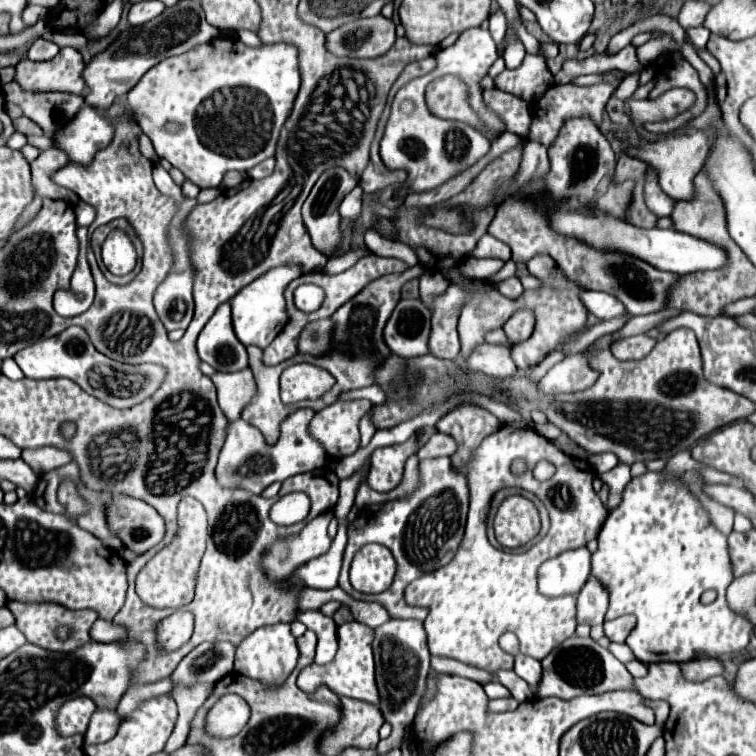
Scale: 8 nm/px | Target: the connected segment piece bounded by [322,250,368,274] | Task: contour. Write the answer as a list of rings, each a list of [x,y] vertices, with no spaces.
[[[348,250],[346,254],[336,254],[336,256],[332,256],[332,258],[326,262],[326,266],[322,268],[322,272],[338,274],[338,272],[350,268],[358,258],[362,258],[362,256],[366,256],[366,254],[368,254],[366,250]]]

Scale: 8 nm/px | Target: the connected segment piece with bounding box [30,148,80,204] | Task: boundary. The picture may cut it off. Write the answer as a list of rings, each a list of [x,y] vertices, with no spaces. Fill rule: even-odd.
[[[46,148],[40,152],[40,156],[30,164],[32,168],[32,184],[36,188],[36,200],[42,202],[44,198],[52,200],[64,200],[68,204],[78,204],[78,196],[70,192],[68,188],[62,188],[54,184],[52,174],[66,166],[66,154],[58,148]]]

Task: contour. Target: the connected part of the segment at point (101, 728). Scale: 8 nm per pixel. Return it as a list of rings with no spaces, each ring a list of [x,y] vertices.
[[[96,710],[90,726],[86,730],[84,736],[84,744],[98,744],[98,742],[108,742],[110,738],[114,738],[116,730],[118,730],[118,714],[116,712],[106,712],[106,710]]]

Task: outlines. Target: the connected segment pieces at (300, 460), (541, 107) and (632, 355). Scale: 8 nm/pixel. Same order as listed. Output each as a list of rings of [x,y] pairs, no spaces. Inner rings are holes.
[[[300,408],[290,414],[288,424],[282,424],[282,436],[272,446],[268,446],[262,432],[248,422],[232,422],[216,466],[218,484],[222,484],[222,488],[242,488],[260,494],[266,486],[274,482],[284,482],[288,476],[322,468],[326,464],[326,454],[322,446],[308,434],[308,422],[312,420],[312,416],[314,410],[310,408]]]
[[[609,73],[603,75],[604,81],[602,84],[596,84],[591,86],[578,86],[575,84],[552,84],[544,94],[542,98],[534,100],[534,120],[530,124],[530,132],[526,136],[526,140],[534,140],[534,142],[540,142],[544,146],[550,146],[562,124],[570,118],[588,118],[592,120],[596,126],[602,124],[602,114],[604,114],[604,106],[608,102],[608,98],[612,96],[612,92],[618,88],[621,83],[620,79],[616,79],[610,76]]]
[[[638,334],[638,336],[630,336],[630,338],[616,342],[612,348],[612,354],[618,360],[640,360],[654,348],[654,344],[656,342],[652,338],[648,338],[646,334]]]

